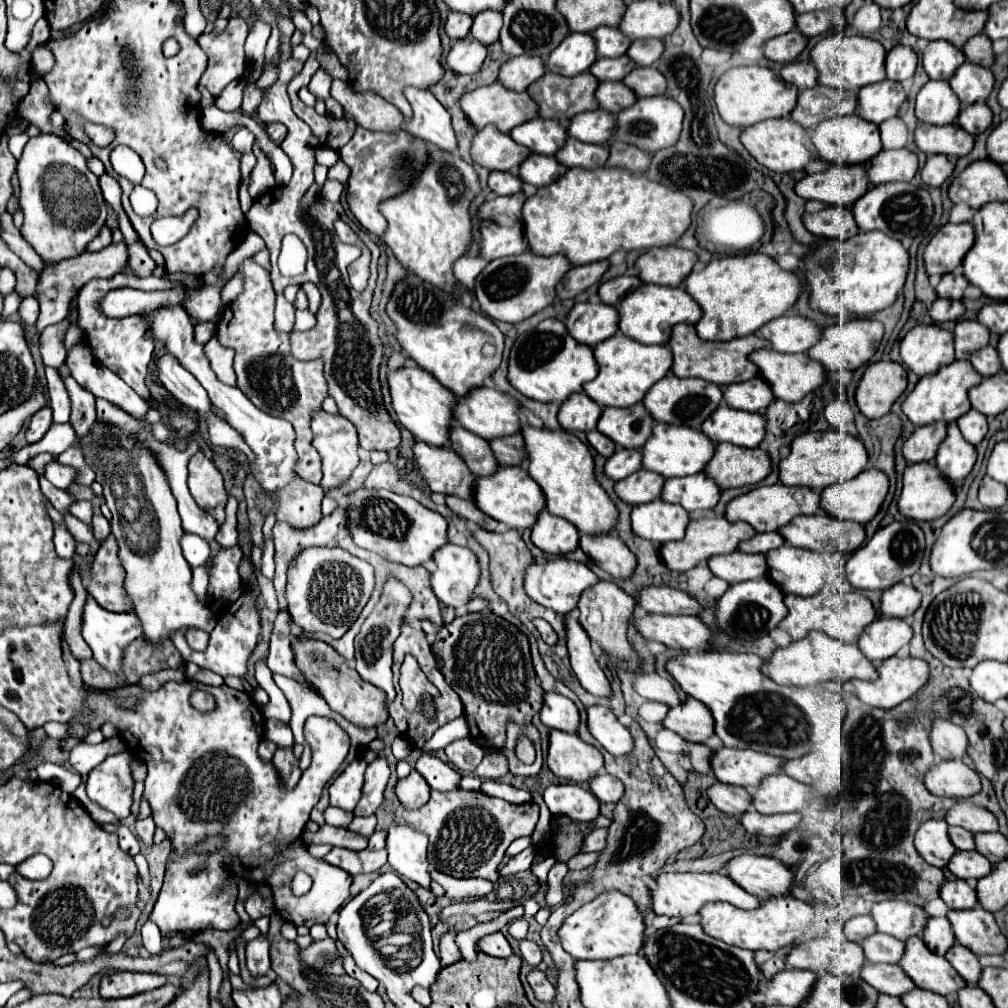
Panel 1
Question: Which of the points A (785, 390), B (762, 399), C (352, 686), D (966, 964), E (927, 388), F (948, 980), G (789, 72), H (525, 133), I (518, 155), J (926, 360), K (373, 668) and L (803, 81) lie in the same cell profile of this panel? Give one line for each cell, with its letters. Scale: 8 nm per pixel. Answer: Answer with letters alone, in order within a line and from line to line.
A
B
C
D
E
F
G L
H
I
J
K

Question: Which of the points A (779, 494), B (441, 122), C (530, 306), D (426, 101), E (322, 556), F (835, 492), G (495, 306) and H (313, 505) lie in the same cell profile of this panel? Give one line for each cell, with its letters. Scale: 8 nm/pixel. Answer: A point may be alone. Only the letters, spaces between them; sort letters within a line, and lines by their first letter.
A
B D
C G
E
F
H

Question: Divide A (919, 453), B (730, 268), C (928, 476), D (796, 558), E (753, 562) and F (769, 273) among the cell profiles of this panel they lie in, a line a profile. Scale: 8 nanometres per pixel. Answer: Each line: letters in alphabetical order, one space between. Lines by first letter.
A
B F
C
D
E

